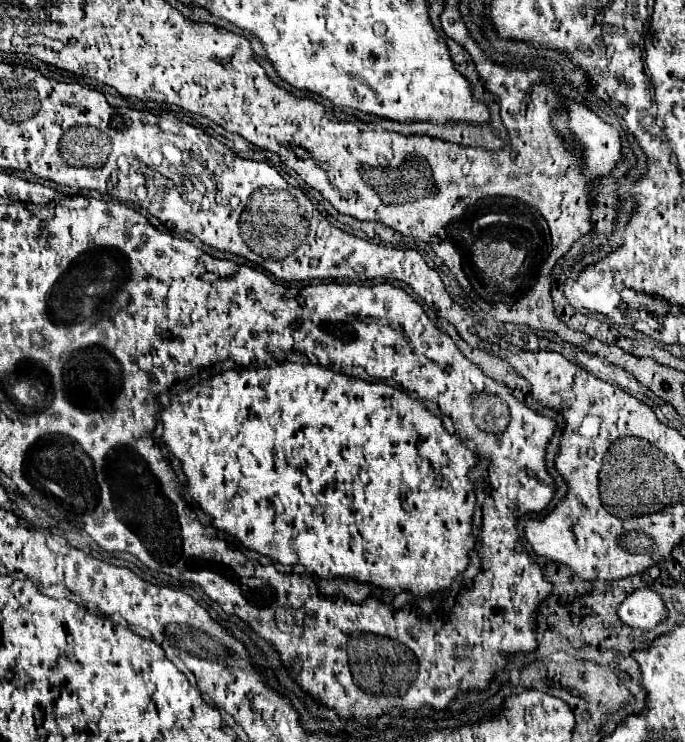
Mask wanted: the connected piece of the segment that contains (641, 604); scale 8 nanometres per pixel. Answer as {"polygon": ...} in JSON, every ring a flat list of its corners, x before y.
{"polygon":[[638,589,618,607,618,615,628,627,650,631,668,617,668,611,656,591]]}

